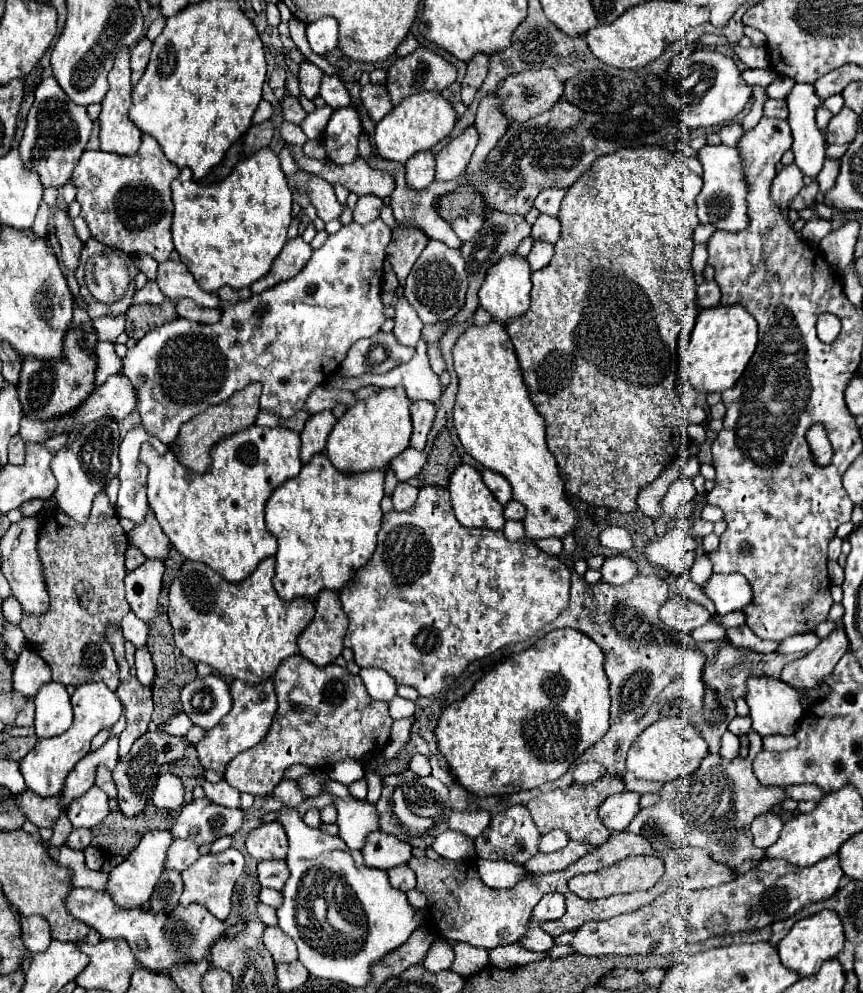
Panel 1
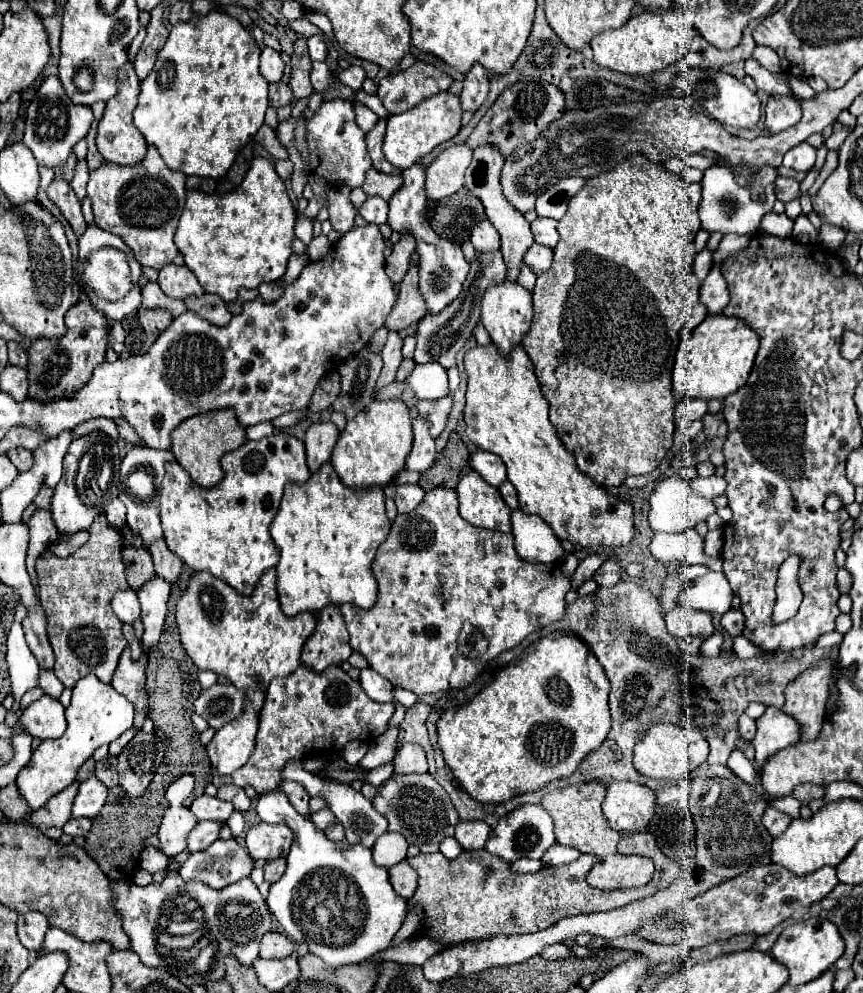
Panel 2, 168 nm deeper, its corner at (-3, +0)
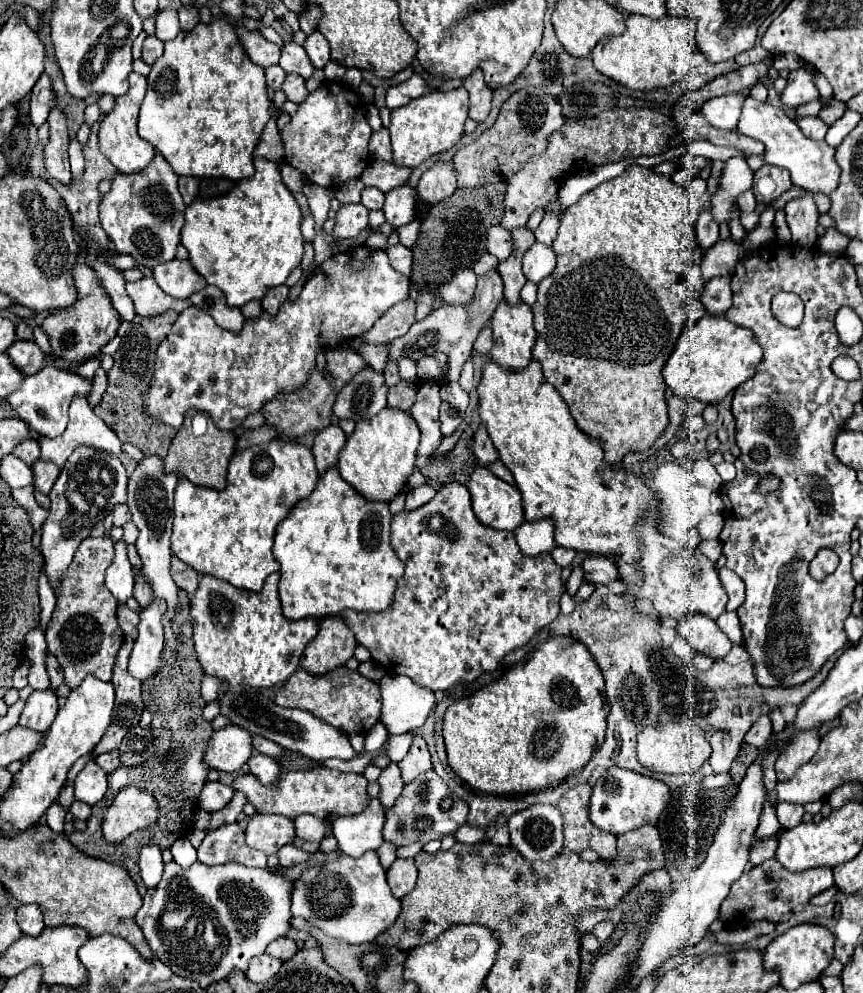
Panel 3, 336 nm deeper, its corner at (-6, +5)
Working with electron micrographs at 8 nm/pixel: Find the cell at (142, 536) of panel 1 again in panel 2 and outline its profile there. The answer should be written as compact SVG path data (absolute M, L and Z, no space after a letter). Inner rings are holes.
M160 539L160 541L156 541L156 545L148 545L148 551L150 551L152 559L154 559L156 575L164 577L168 583L176 581L180 571L182 571L182 561L172 551L168 551L166 541Z

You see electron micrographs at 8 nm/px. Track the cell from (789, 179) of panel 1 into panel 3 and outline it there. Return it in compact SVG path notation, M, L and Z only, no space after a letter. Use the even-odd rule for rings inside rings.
M801 116L797 120L799 128L803 128L803 134L809 136L811 140L823 140L827 134L827 124L819 116Z

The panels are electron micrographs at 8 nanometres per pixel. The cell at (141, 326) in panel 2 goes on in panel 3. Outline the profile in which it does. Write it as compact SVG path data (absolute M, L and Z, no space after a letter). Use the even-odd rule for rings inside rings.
M171 310L153 318L141 318L141 316L133 318L129 332L121 338L121 346L113 354L115 364L109 370L109 386L101 402L93 408L95 414L117 434L121 442L129 442L137 446L143 454L153 454L159 458L167 456L169 444L177 434L177 430L167 424L155 424L155 420L151 420L151 416L147 416L147 410L143 408L143 396L151 384L157 346L167 338L175 318L177 314Z

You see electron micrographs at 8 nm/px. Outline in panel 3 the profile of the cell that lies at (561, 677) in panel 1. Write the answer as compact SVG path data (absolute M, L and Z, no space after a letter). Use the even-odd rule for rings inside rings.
M557 636L557 638L549 638L539 642L539 646L531 652L531 656L519 664L515 664L503 678L499 678L497 682L485 686L483 690L451 704L443 716L443 738L445 738L445 750L447 750L447 762L453 768L453 772L467 782L473 790L481 790L487 794L497 794L497 796L513 796L513 794L527 794L527 792L539 792L545 788L553 788L555 784L563 782L565 778L577 774L593 756L593 752L597 748L601 748L603 740L605 740L605 726L607 726L607 714L609 714L609 706L603 700L603 690L605 690L605 680L603 674L599 670L599 666L595 664L593 656L587 652L587 648L583 644L579 644L573 638L567 636Z

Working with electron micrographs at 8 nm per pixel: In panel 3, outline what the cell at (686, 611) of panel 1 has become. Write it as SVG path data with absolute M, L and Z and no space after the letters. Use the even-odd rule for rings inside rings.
M687 614L683 620L679 620L677 632L697 652L707 654L715 660L723 660L733 646L731 640L717 628L717 624L701 614Z

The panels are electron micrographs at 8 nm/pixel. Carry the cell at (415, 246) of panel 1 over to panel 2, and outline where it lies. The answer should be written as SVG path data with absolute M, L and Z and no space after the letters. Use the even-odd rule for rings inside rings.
M410 263L406 277L398 287L398 301L386 319L390 331L402 331L412 323L418 323L426 315L426 305L418 293L418 267Z

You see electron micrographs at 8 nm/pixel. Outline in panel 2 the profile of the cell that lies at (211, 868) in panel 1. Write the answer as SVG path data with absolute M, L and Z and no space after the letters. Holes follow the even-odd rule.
M234 839L214 841L208 849L192 853L180 869L184 881L200 881L212 889L224 889L250 875L254 859Z

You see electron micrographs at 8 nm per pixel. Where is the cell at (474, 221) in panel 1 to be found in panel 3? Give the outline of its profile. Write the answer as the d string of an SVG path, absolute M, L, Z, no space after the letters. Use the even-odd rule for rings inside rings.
M491 226L489 234L487 234L487 250L489 254L493 254L499 260L505 260L513 248L513 240L509 236L507 230L503 230L501 226Z

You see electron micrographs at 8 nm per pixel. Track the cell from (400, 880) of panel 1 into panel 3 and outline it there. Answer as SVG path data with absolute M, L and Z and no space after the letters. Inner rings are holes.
M399 858L387 870L387 882L395 898L403 898L417 884L417 868L413 858Z

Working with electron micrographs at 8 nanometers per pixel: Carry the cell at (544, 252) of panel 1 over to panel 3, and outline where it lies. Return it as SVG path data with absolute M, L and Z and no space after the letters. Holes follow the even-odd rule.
M535 242L523 256L523 274L529 282L539 282L555 268L555 252L547 244Z

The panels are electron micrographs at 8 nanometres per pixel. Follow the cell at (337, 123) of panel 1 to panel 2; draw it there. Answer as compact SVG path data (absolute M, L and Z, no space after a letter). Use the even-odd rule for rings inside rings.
M346 99L324 101L314 117L306 121L306 139L310 149L312 173L324 177L332 185L346 185L352 189L360 187L366 171L372 169L364 143L364 133L354 121L354 105Z

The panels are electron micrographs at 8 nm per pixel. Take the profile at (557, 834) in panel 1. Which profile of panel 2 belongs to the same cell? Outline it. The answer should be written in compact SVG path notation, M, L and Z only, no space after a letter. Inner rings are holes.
M552 845L552 849L548 849L548 853L544 853L542 863L544 865L562 865L562 863L570 863L574 859L580 857L580 851L568 847L568 845Z

